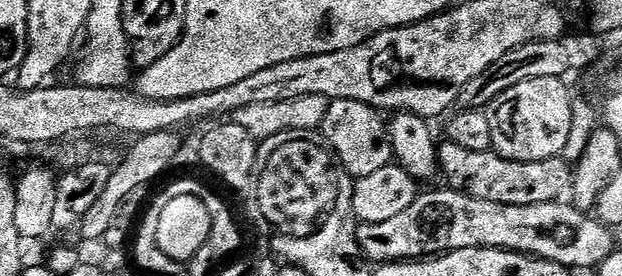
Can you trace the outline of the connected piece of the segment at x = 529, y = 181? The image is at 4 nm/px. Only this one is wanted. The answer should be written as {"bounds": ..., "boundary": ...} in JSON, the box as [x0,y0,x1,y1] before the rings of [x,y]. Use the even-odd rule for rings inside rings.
{"bounds":[437,141,574,205],"boundary":[[[445,141],[438,146],[437,161],[440,174],[443,179],[445,175],[446,181],[449,182],[446,184],[452,190],[479,197],[479,201],[495,201],[499,205],[543,205],[564,200],[573,189],[574,168],[561,155],[543,161],[511,161],[494,150],[471,153],[471,149],[462,149],[459,145]]]}

